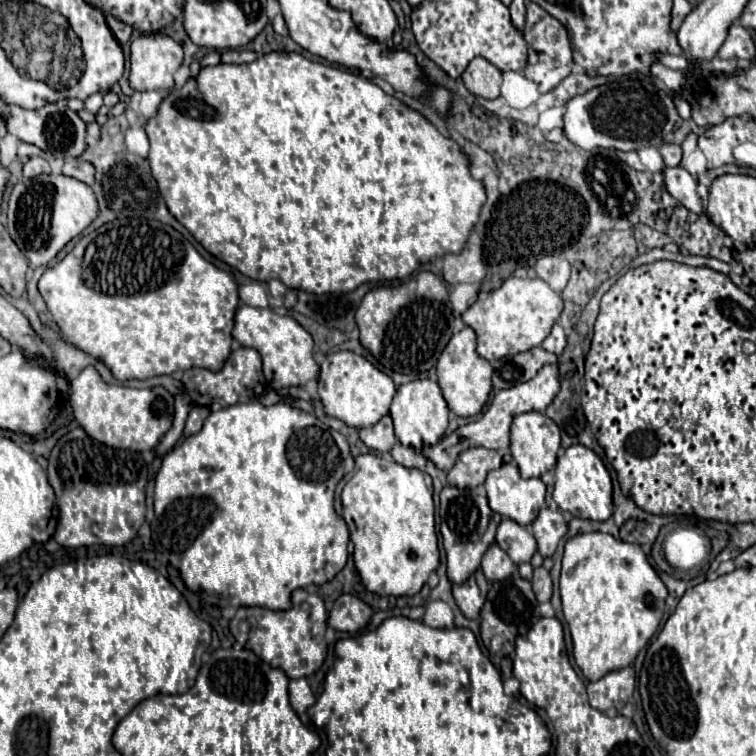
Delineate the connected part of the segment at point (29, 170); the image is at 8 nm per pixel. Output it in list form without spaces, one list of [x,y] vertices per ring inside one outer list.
[[[32,157],[26,165],[24,165],[24,177],[26,179],[32,179],[36,175],[42,175],[42,173],[50,173],[50,165],[46,159],[42,157]]]

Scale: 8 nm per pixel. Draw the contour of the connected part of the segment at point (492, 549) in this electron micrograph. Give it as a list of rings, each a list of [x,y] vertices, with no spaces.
[[[492,543],[482,557],[482,571],[490,581],[500,581],[510,577],[514,569],[516,569],[516,563],[512,563],[512,559],[508,559],[508,553],[502,551],[496,543]]]

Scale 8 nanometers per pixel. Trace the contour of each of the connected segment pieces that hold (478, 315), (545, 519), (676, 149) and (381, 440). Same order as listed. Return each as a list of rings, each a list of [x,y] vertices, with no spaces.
[[[508,277],[496,291],[490,291],[484,299],[478,299],[464,315],[464,323],[472,327],[478,335],[478,353],[496,361],[506,355],[516,355],[530,351],[532,347],[542,345],[542,341],[550,335],[554,323],[560,319],[564,309],[564,301],[560,293],[552,291],[548,283],[542,279],[518,279]]]
[[[548,507],[542,509],[536,521],[528,527],[538,541],[538,551],[542,557],[554,555],[560,539],[566,533],[566,521],[560,511],[550,511]]]
[[[668,143],[668,145],[662,145],[662,159],[668,167],[676,167],[680,165],[682,161],[682,147],[680,145],[674,145],[674,143]]]
[[[386,415],[376,425],[360,429],[360,439],[364,441],[366,447],[370,447],[370,449],[374,449],[378,453],[390,451],[392,445],[396,443],[396,435],[394,435],[394,427],[392,427],[392,417]]]

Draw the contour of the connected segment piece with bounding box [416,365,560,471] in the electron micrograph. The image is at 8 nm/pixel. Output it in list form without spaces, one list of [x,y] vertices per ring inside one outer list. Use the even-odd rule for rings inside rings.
[[[544,365],[538,375],[526,383],[520,383],[520,385],[514,385],[510,389],[502,389],[494,395],[490,407],[476,419],[476,421],[470,421],[468,425],[464,427],[458,427],[454,433],[450,435],[444,435],[438,443],[434,445],[428,445],[428,447],[420,447],[416,449],[418,453],[422,453],[426,459],[430,459],[438,469],[442,471],[450,471],[456,457],[470,449],[470,447],[486,447],[486,449],[506,449],[510,445],[510,425],[512,425],[512,419],[520,413],[528,413],[528,411],[540,411],[544,413],[546,407],[552,403],[554,395],[558,393],[560,389],[560,383],[558,383],[558,369],[556,365]]]

